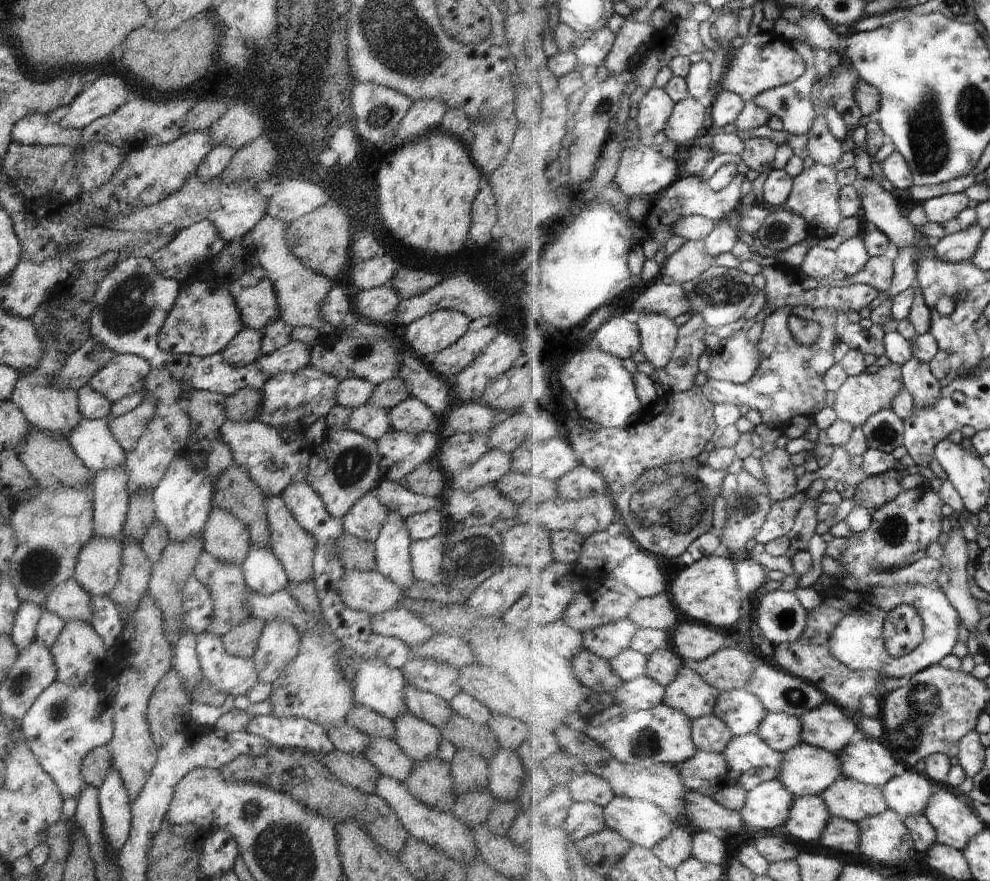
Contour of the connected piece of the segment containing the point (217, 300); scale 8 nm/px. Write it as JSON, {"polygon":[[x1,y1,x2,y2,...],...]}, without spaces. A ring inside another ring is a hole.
{"polygon":[[204,280,182,284,173,307,157,336,157,345,173,355,207,357,224,350,229,340,244,328,237,306,228,292,210,290]]}

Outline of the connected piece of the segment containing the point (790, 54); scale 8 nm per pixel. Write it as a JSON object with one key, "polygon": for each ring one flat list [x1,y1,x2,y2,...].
{"polygon":[[756,30,746,38,744,46,738,49,730,70,726,75,722,88,742,95,746,103,744,112,736,122,739,130,752,130,768,124,773,115,768,109,756,102,756,97,764,91,796,82,806,74,808,64,793,46,792,41,785,39,776,32]]}

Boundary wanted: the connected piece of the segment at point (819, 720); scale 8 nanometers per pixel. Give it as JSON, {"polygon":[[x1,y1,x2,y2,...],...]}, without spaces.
{"polygon":[[831,699,820,708,806,713,801,719,804,742,833,753,840,754,850,745,870,738,856,726,856,722,840,705,832,704]]}

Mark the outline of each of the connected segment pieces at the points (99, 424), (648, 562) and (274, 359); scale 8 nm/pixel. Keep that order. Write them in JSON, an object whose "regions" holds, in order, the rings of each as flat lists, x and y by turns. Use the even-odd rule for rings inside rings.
{"regions":[[[82,419,68,438,71,447,78,458,95,473,114,467,124,468,127,454,112,436,105,419]],[[638,550,634,556,630,555,620,568,615,568,612,572,614,578,626,582,640,597,655,597,668,590,658,560,648,550]],[[290,341,272,354,260,355,255,363,269,379,278,373,293,373,307,367,311,352,301,341]]]}

